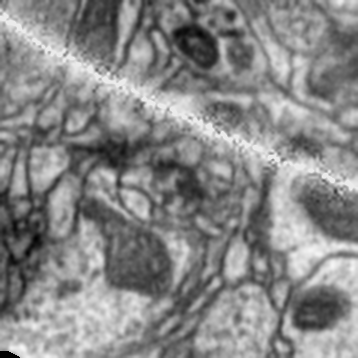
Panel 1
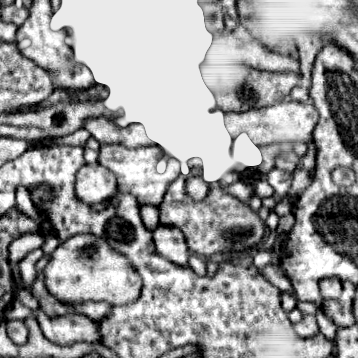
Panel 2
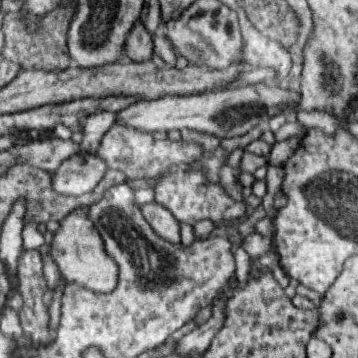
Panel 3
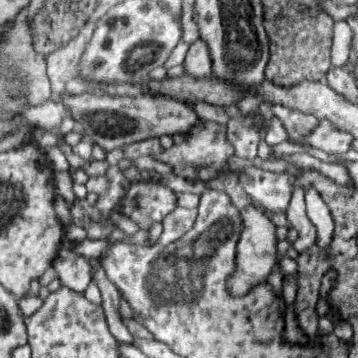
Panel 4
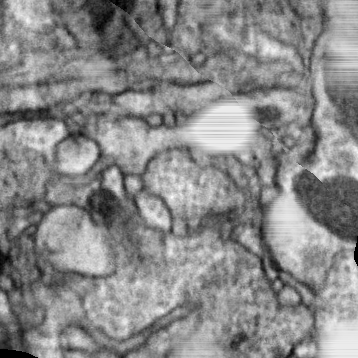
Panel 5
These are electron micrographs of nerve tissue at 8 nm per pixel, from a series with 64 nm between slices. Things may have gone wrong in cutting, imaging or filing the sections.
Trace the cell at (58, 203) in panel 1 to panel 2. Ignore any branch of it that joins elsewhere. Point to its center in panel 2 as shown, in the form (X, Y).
(83, 268)

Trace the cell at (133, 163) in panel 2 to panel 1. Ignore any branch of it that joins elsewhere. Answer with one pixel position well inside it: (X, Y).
(125, 131)

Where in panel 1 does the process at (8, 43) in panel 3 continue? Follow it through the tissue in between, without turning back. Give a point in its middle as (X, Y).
(40, 9)

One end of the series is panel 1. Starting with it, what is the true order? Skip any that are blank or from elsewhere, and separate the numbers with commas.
1, 4, 3, 5, 2

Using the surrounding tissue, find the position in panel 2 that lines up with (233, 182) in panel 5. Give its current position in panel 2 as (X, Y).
(250, 211)

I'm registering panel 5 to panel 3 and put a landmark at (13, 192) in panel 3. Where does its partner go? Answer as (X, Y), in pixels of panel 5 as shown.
(6, 171)

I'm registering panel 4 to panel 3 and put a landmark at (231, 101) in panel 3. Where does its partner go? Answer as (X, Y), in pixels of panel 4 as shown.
(107, 107)

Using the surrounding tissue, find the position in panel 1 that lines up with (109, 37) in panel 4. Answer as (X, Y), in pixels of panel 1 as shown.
(231, 29)

